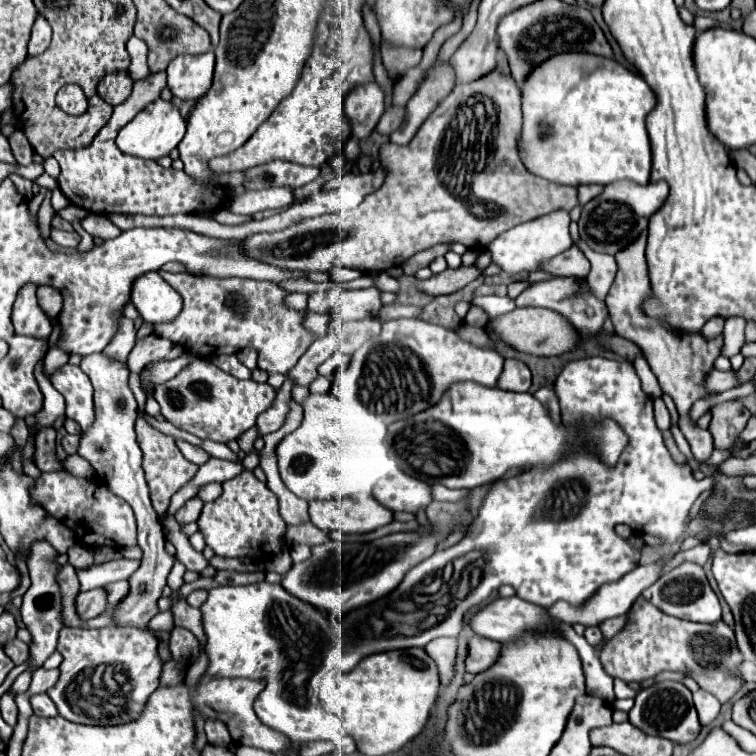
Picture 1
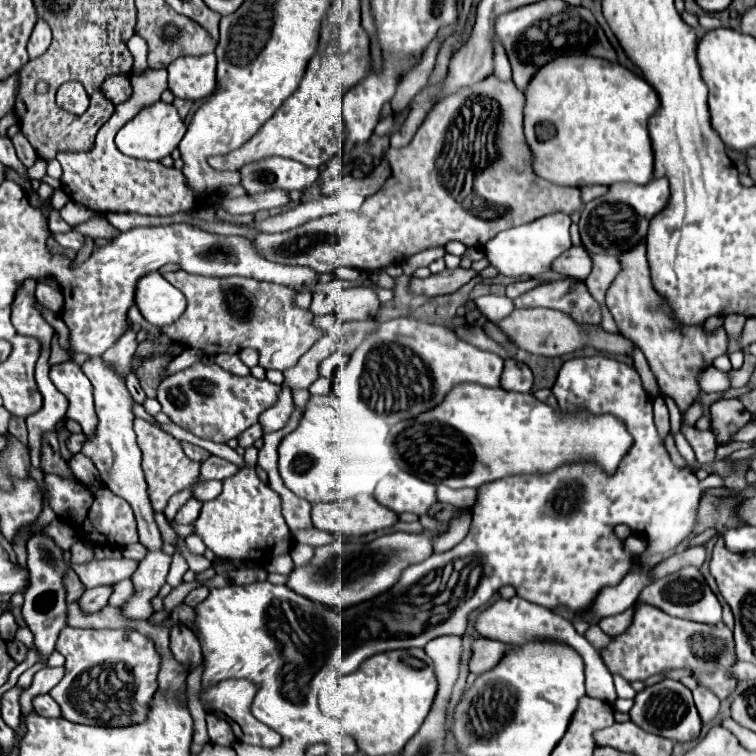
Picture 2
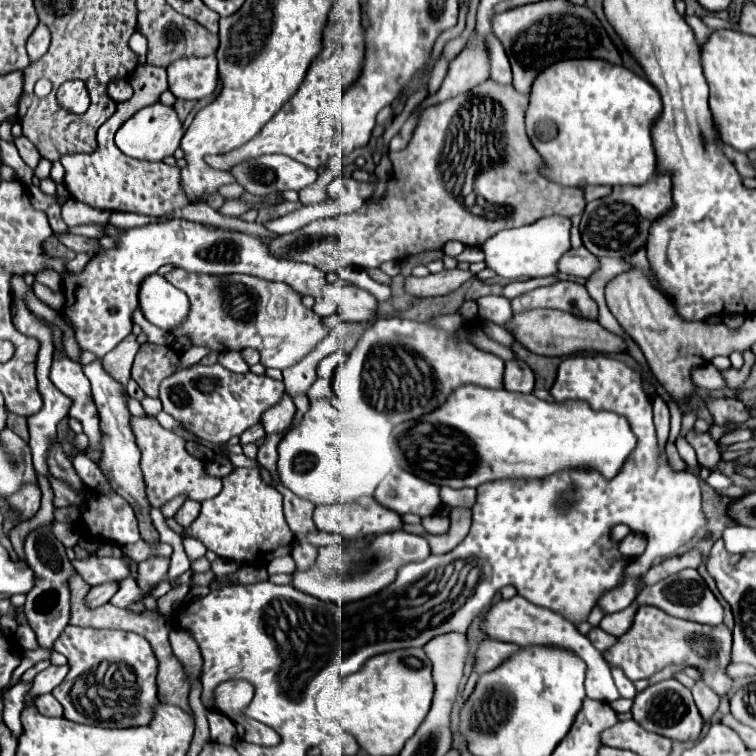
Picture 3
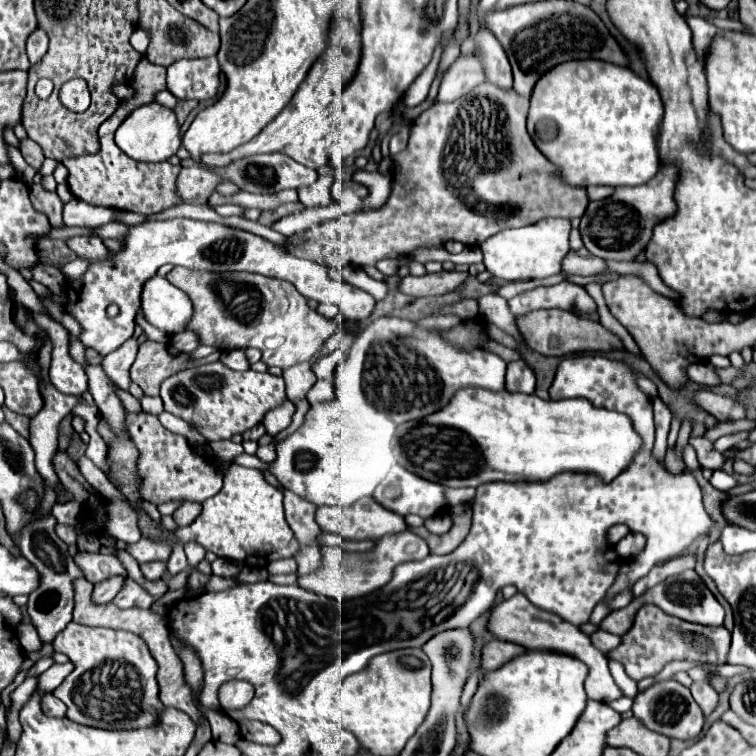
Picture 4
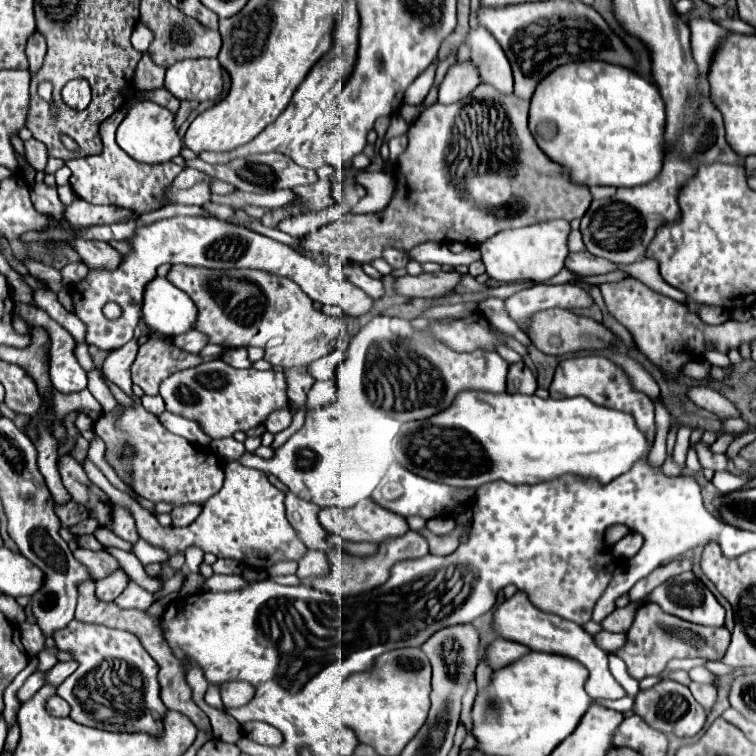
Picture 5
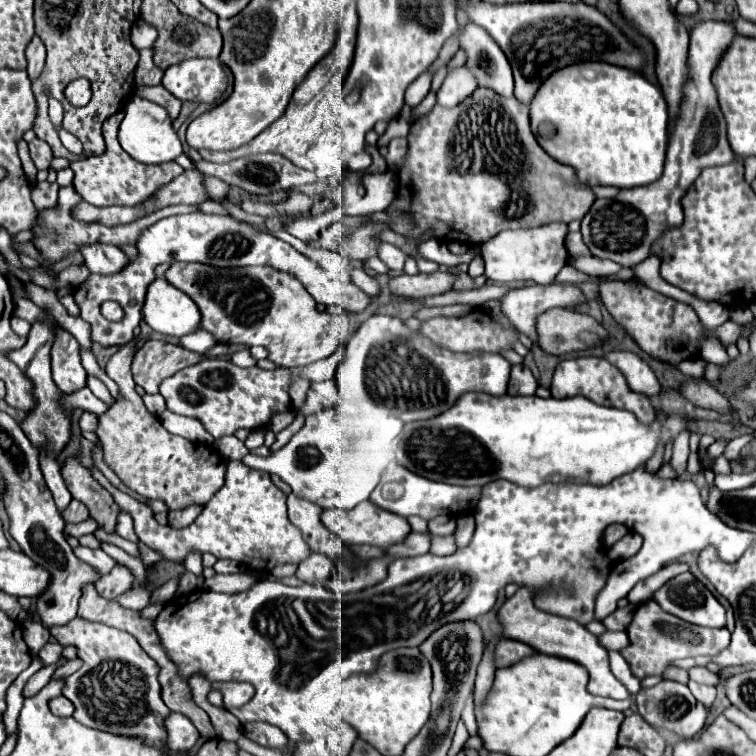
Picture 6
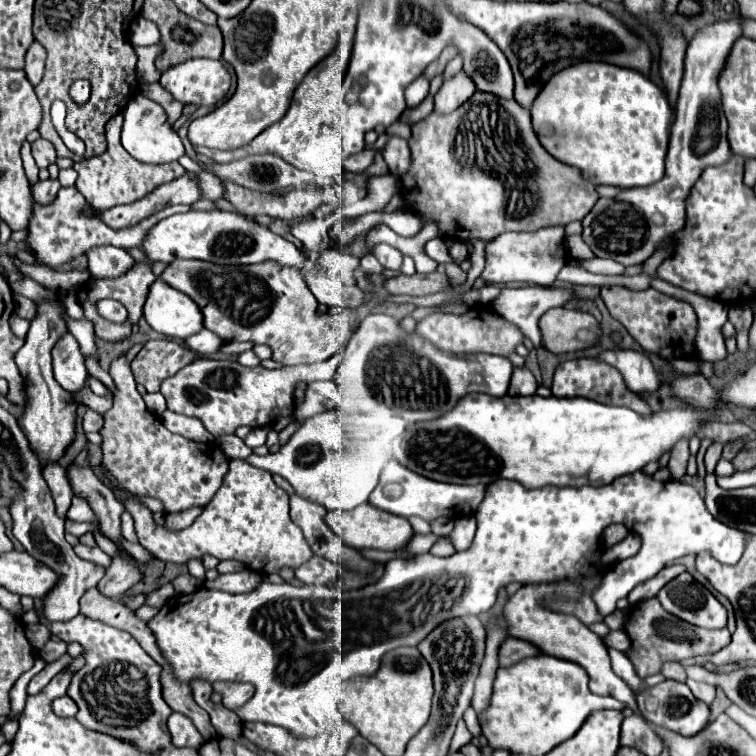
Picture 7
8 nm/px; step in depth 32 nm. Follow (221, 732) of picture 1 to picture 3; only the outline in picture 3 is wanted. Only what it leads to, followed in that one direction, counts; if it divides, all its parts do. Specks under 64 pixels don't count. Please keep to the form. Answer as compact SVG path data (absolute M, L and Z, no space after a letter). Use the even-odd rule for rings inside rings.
M208 710L208 722L210 722L212 740L222 742L222 744L234 744L238 740L236 726L232 726L232 720L228 720L228 716Z

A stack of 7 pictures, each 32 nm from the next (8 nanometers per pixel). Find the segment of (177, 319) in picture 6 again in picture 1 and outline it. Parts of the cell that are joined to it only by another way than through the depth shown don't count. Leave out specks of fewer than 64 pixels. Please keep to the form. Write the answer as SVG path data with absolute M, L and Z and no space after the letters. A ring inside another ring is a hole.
M148 272L134 282L132 304L150 324L172 322L184 308L180 294L158 272Z

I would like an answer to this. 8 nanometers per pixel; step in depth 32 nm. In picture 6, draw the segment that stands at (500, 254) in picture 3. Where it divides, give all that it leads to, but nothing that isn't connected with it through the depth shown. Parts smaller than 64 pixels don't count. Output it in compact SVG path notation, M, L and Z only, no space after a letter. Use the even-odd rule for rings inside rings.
M546 224L540 228L526 230L504 230L492 240L482 244L482 256L486 262L484 276L492 282L530 282L530 284L552 284L556 274L568 262L568 250L564 246L568 228L566 224Z

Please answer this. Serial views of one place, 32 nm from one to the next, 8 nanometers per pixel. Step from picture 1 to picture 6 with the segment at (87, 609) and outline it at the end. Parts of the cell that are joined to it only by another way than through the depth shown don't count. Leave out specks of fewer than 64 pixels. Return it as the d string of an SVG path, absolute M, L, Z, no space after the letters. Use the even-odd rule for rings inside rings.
M116 562L116 566L96 582L96 590L98 590L100 596L104 596L108 600L114 600L114 598L122 596L134 582L136 582L136 578L130 572L130 568Z

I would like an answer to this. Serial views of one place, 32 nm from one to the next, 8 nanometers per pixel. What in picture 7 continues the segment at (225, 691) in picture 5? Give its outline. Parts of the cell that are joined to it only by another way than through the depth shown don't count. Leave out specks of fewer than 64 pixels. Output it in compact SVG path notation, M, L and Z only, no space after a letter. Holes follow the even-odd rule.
M226 682L224 684L224 698L222 704L228 708L240 708L253 696L254 687L251 684L240 684L240 682Z

